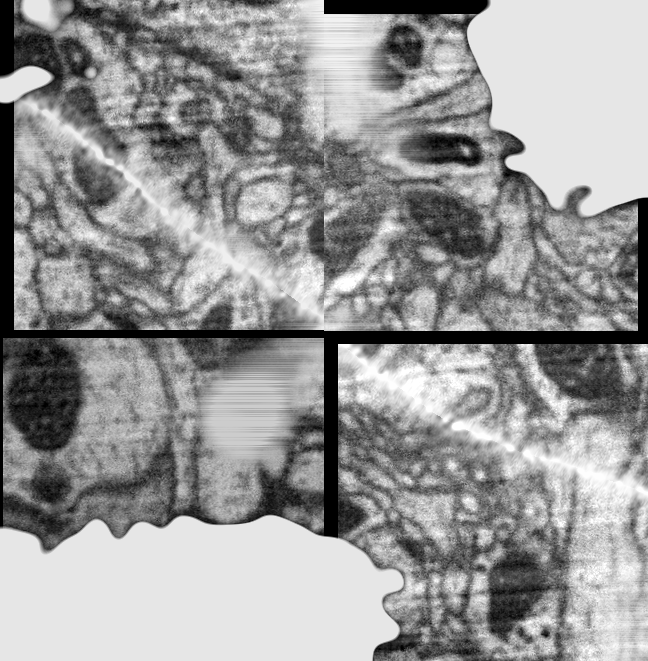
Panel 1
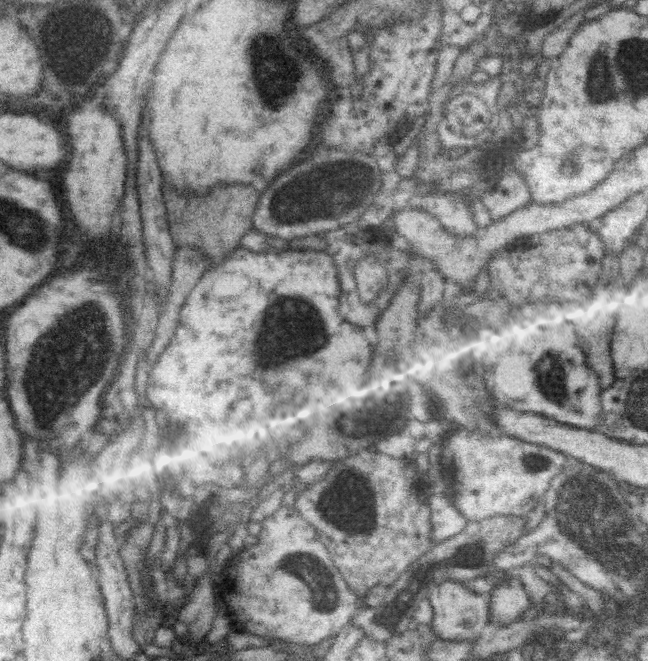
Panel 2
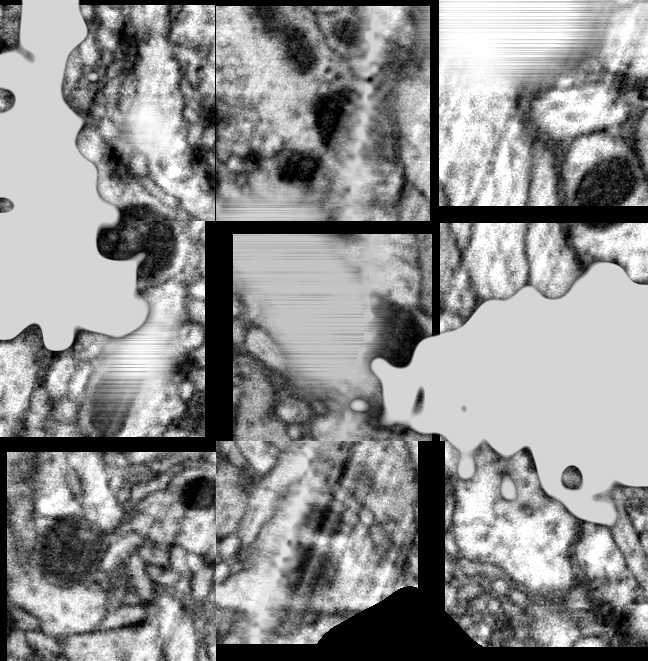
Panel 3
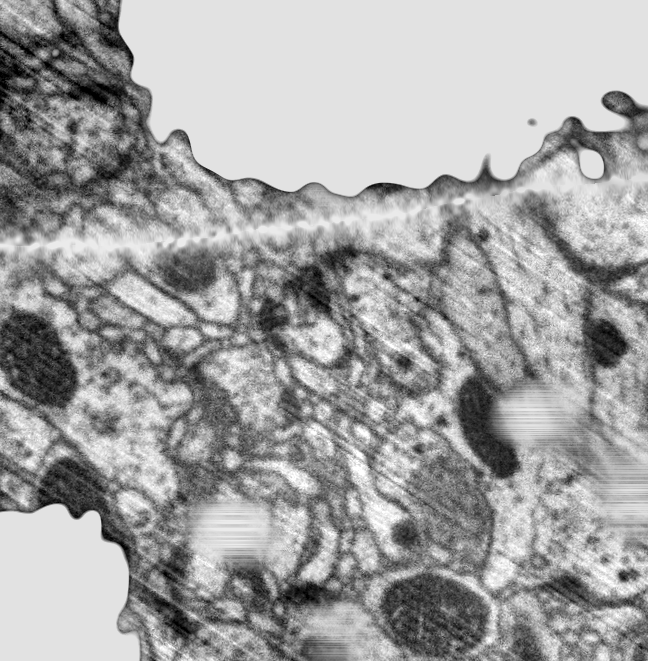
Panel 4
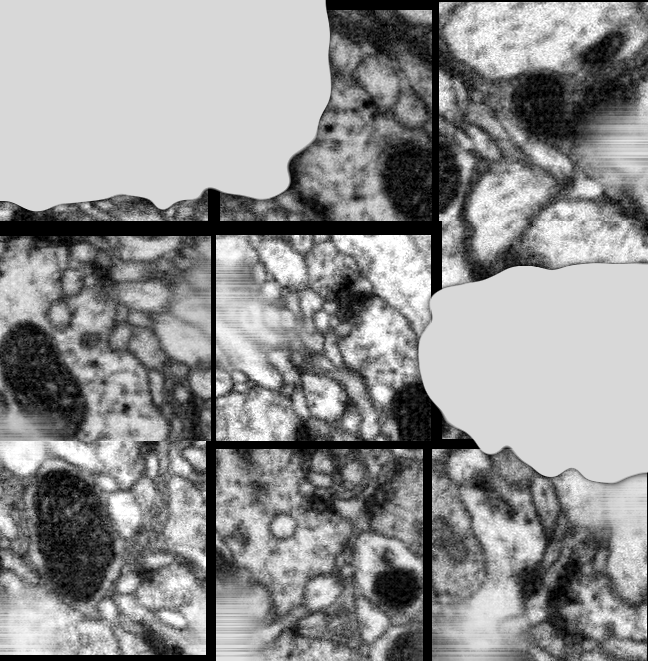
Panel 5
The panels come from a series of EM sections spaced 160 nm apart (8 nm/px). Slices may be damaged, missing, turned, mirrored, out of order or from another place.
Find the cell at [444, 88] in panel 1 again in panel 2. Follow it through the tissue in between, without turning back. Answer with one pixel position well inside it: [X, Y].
[547, 374]

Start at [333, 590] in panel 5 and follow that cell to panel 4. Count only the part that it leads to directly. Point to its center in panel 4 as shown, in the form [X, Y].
[319, 569]

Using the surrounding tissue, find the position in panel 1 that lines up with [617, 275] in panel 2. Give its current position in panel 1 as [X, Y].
[59, 279]

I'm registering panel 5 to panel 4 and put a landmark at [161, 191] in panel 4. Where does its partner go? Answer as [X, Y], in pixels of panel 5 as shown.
[189, 212]

